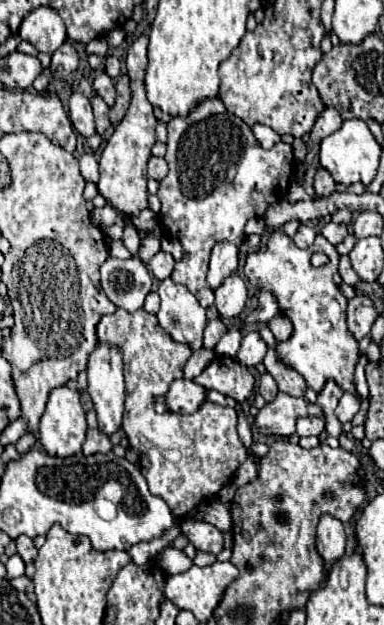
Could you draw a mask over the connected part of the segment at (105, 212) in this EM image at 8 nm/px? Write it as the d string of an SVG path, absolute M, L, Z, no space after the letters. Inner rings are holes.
M106 205L106 207L102 207L102 209L94 209L90 215L92 215L94 225L98 225L100 229L106 229L106 227L110 227L110 225L114 225L114 223L118 223L118 225L122 225L122 227L124 227L126 223L130 223L128 219L122 221L110 205Z

